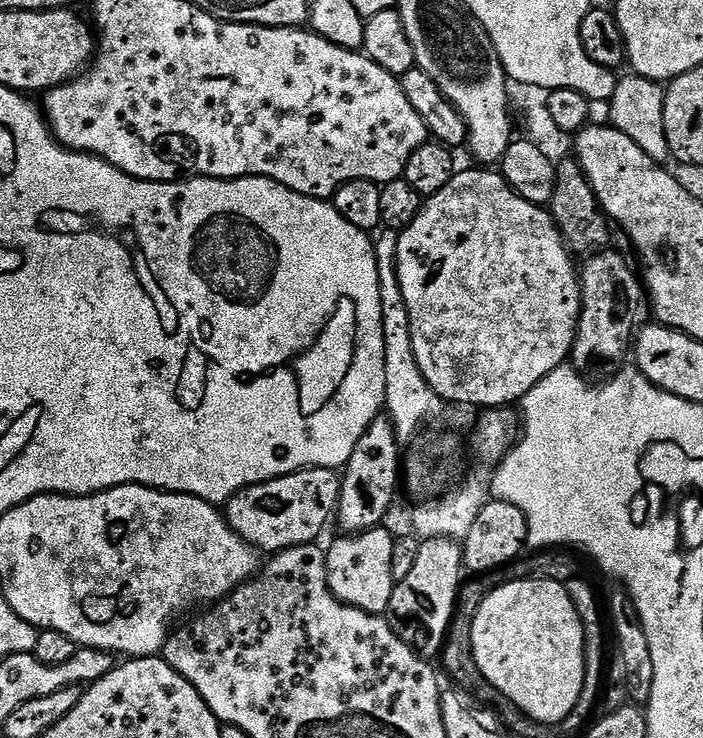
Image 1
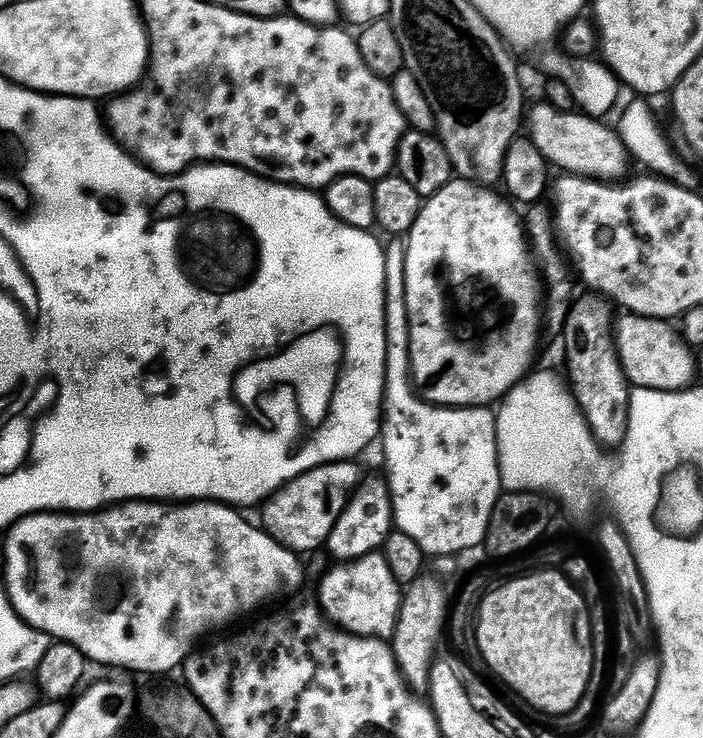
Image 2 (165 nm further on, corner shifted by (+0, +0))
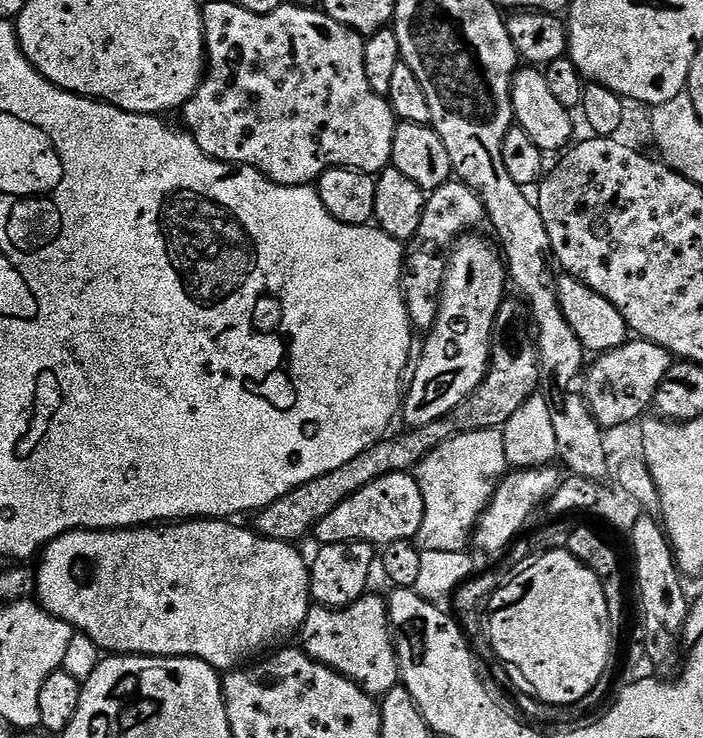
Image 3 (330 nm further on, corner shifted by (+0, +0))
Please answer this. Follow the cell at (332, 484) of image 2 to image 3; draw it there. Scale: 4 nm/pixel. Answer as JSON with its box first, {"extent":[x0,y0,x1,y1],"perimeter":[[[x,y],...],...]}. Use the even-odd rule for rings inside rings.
{"extent":[314,471,423,546],"perimeter":[[[411,471],[386,474],[334,506],[314,529],[315,543],[323,546],[365,540],[367,544],[383,546],[399,540],[415,541],[422,526],[423,512],[422,490],[415,475]]]}

